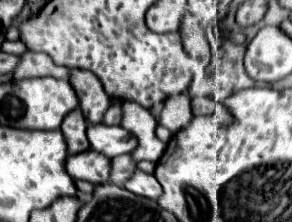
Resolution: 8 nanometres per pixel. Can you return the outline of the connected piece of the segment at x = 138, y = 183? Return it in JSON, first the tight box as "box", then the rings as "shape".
{"box":[126,170,162,200],"shape":[[[140,170],[126,182],[126,190],[134,192],[136,196],[150,198],[150,200],[158,200],[162,196],[162,186],[158,184],[158,180]]]}

